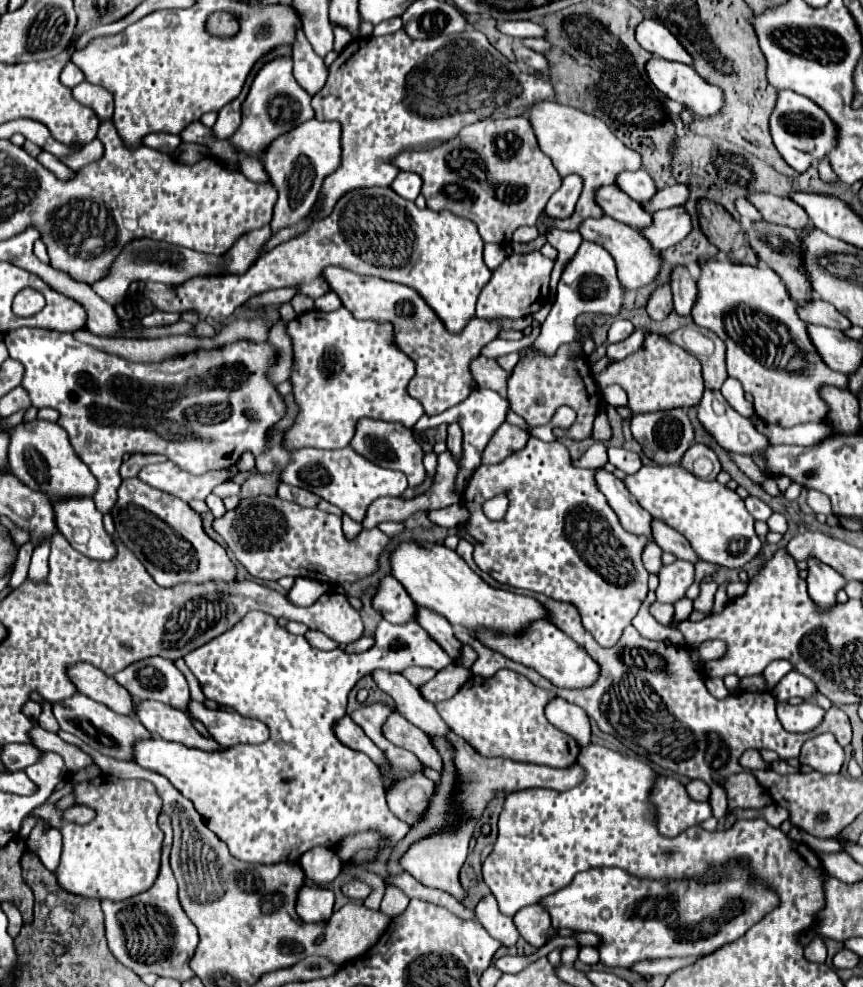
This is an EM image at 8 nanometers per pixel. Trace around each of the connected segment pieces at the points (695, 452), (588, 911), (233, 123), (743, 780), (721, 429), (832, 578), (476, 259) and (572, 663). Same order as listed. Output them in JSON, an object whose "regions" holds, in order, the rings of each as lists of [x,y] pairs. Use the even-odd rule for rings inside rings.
{"regions":[[[[695,442],[695,444],[685,452],[685,458],[681,460],[681,466],[687,468],[689,472],[693,472],[693,464],[695,464],[695,460],[699,460],[699,458],[711,460],[713,472],[707,476],[707,480],[715,480],[715,476],[717,476],[719,470],[721,470],[721,464],[719,464],[719,458],[715,456],[715,452],[713,452],[709,446],[705,446],[705,444],[697,444],[697,442]]],[[[733,864],[729,878],[721,884],[697,886],[693,880],[675,880],[673,890],[667,880],[641,880],[625,870],[595,868],[577,874],[565,890],[540,900],[551,916],[553,928],[599,934],[601,964],[627,970],[643,960],[711,954],[743,936],[777,902],[777,896],[761,882],[747,884],[747,872],[741,864]]],[[[243,90],[233,102],[229,102],[227,106],[223,106],[223,108],[219,110],[217,122],[215,122],[215,126],[211,128],[213,134],[215,134],[215,138],[227,140],[227,138],[239,128],[239,124],[241,124],[241,108],[239,108],[239,106],[241,106],[245,94],[247,94],[247,92]]],[[[751,772],[733,774],[723,784],[729,796],[729,808],[765,808],[773,802]]],[[[705,390],[697,408],[701,424],[725,450],[751,458],[765,458],[763,452],[769,446],[767,436],[757,432],[749,418],[735,412],[721,392]]],[[[807,558],[807,566],[809,566],[809,576],[807,576],[809,596],[821,608],[829,608],[831,604],[837,602],[835,594],[845,586],[845,578],[835,568],[823,564],[817,558]]],[[[365,188],[365,190],[353,190],[345,194],[345,198],[337,200],[337,206],[333,208],[333,214],[329,214],[329,218],[317,218],[317,220],[313,218],[305,234],[299,234],[297,238],[291,238],[289,242],[275,246],[273,250],[269,250],[269,254],[263,254],[243,276],[225,274],[225,276],[195,277],[175,289],[167,284],[147,284],[143,294],[153,302],[157,310],[163,312],[195,310],[199,312],[200,320],[205,320],[209,316],[215,322],[223,324],[237,306],[241,306],[251,296],[267,290],[297,288],[297,294],[309,296],[313,300],[327,294],[329,284],[325,282],[323,276],[323,270],[327,266],[341,266],[357,274],[379,276],[383,280],[399,282],[417,290],[425,298],[425,302],[435,310],[435,314],[443,320],[449,332],[463,330],[467,320],[475,314],[475,302],[481,288],[491,278],[491,270],[483,262],[483,240],[477,234],[477,226],[473,226],[473,222],[455,216],[449,210],[443,212],[433,212],[429,208],[421,210],[415,206],[415,202],[401,198],[391,188]]],[[[535,622],[525,634],[513,638],[513,636],[497,636],[489,630],[479,630],[481,634],[475,634],[485,646],[505,654],[507,658],[535,668],[543,678],[547,678],[553,686],[557,688],[569,688],[569,690],[583,690],[593,686],[593,682],[597,682],[599,678],[599,666],[597,662],[587,654],[587,650],[583,650],[581,646],[577,646],[577,642],[573,642],[573,638],[569,638],[563,630],[557,630],[557,626],[553,626],[551,622]]]]}

